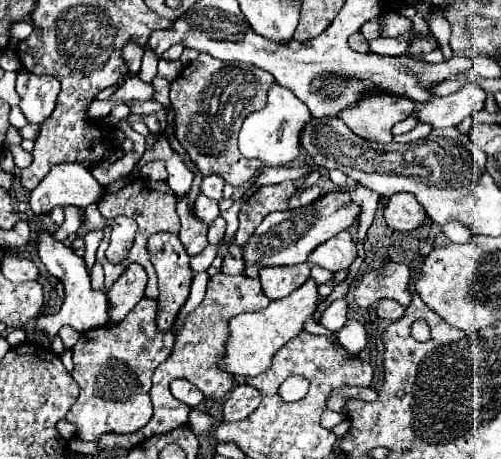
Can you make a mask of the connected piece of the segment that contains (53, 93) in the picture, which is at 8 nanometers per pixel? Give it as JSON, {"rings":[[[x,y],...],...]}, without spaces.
{"rings":[[[18,72],[18,80],[16,80],[16,92],[20,96],[20,110],[26,116],[28,124],[42,124],[56,106],[56,96],[60,94],[60,82],[54,76],[32,76],[30,72]]]}

